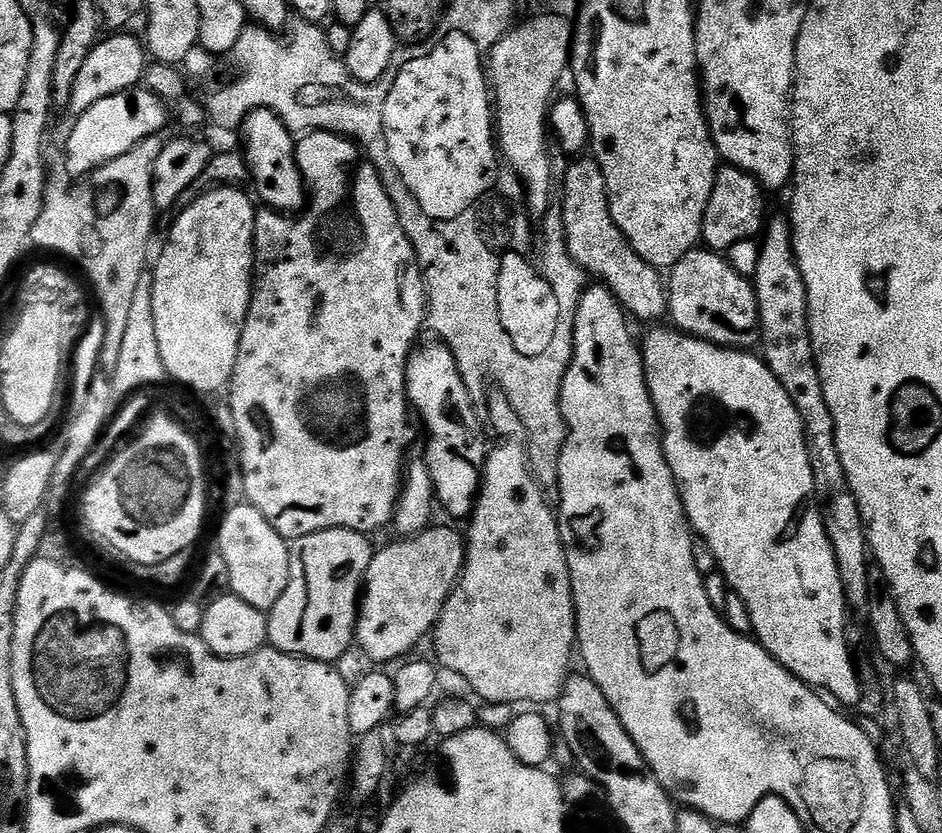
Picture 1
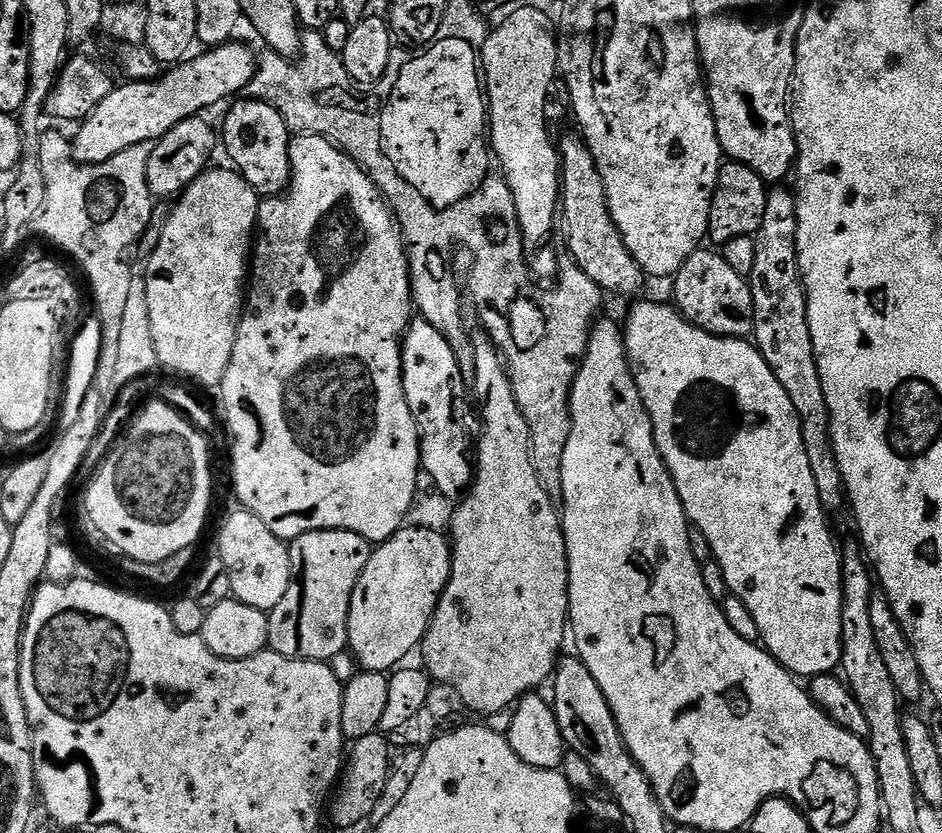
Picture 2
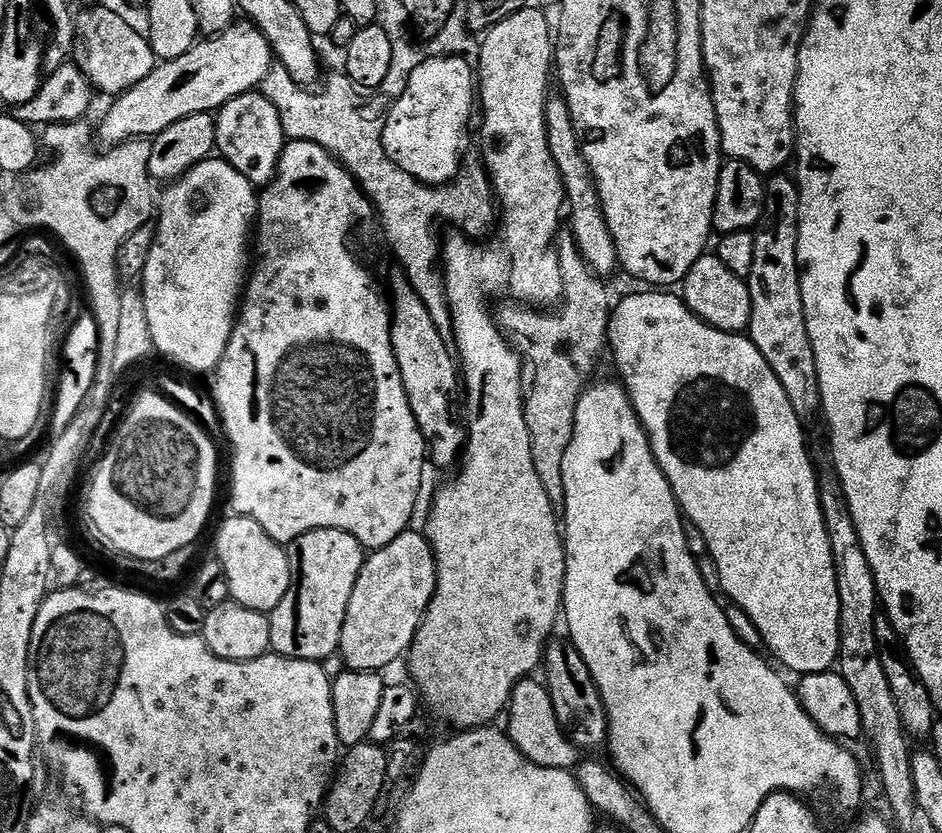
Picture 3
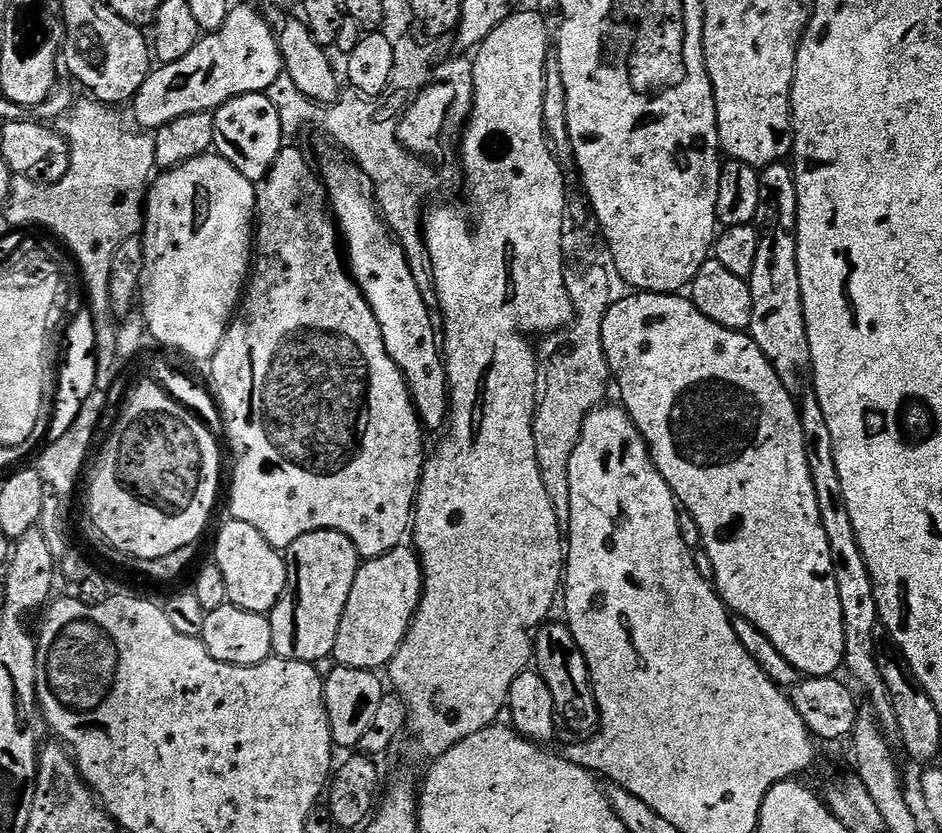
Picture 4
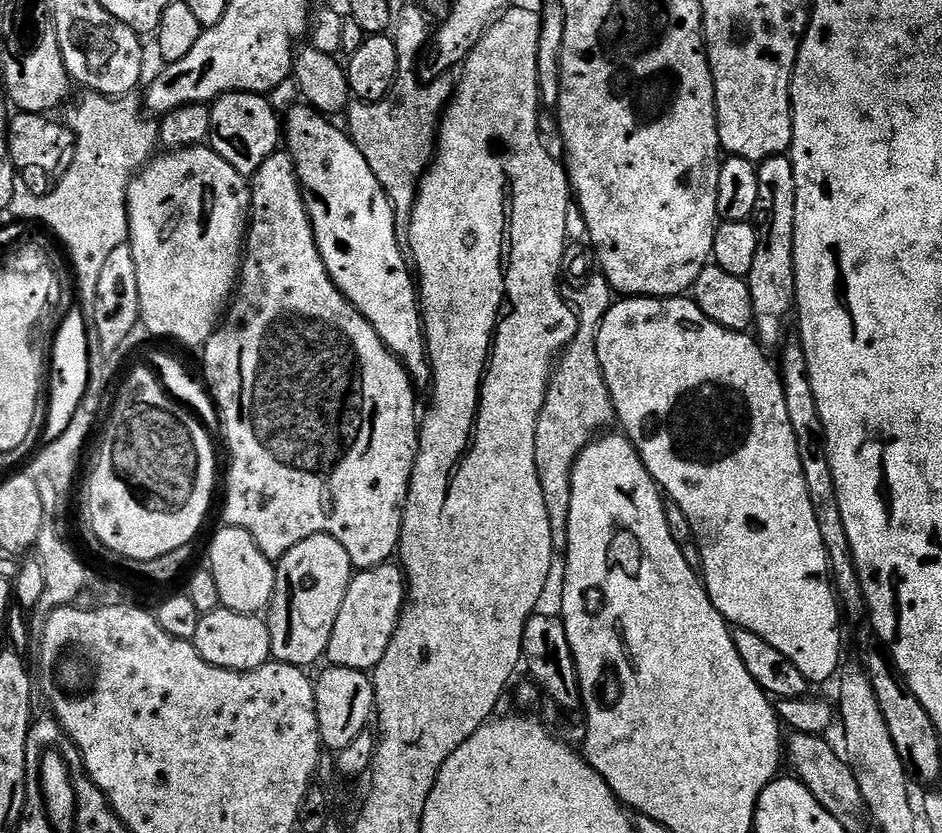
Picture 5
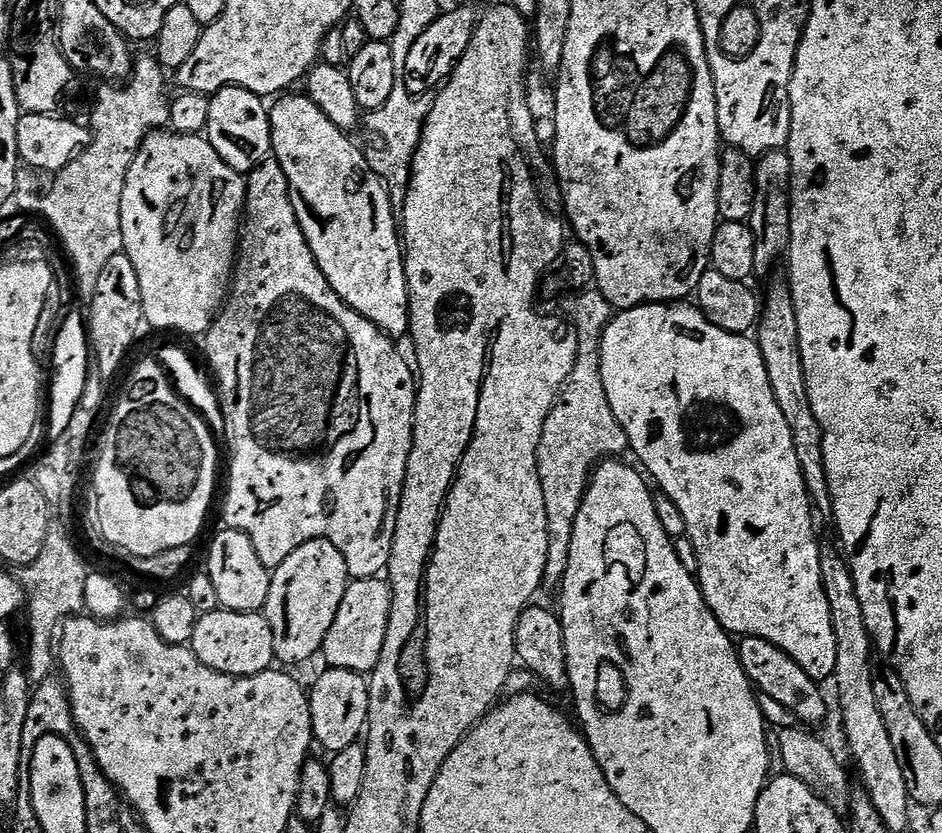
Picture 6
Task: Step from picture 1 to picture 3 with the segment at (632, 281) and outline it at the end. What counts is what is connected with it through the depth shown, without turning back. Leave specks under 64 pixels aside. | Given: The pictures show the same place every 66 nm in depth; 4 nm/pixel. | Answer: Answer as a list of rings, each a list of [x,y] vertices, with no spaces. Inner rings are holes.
[[[549,95],[544,107],[544,125],[546,126],[546,142],[550,146],[550,154],[554,158],[554,166],[558,166],[558,174],[562,178],[564,199],[566,201],[566,224],[572,227],[571,243],[580,251],[580,256],[588,267],[601,278],[608,278],[612,271],[617,271],[616,247],[610,234],[610,226],[606,226],[606,218],[602,210],[600,195],[594,182],[594,174],[590,170],[590,162],[582,154],[582,146],[578,138],[578,130],[574,126],[574,118],[570,114],[570,106],[563,95]]]

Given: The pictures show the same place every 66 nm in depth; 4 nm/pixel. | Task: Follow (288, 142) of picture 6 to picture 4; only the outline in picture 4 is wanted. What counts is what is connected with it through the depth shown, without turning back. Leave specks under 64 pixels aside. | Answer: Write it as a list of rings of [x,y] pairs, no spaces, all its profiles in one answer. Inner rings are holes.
[[[339,155],[326,157],[318,164],[318,171],[328,190],[330,211],[346,253],[346,267],[378,318],[386,354],[390,354],[398,370],[402,370],[421,425],[425,429],[443,429],[450,415],[448,375],[444,369],[438,328],[432,325],[433,309],[426,306],[422,290],[418,290],[414,274],[410,274],[402,246],[392,237],[376,207],[376,193],[366,174],[347,155]]]

